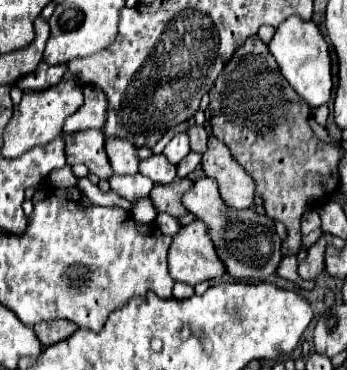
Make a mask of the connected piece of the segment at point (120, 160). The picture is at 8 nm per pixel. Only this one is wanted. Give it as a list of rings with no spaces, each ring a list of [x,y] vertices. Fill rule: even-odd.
[[[108,140],[106,154],[108,154],[110,168],[114,174],[118,174],[118,176],[138,174],[140,158],[136,154],[136,148],[130,148],[130,144],[126,144],[126,140]]]

